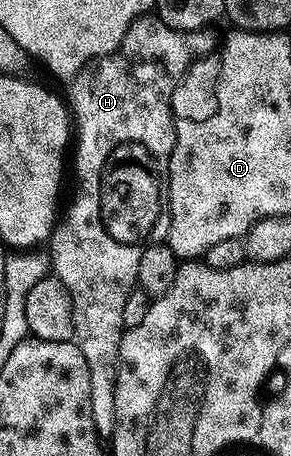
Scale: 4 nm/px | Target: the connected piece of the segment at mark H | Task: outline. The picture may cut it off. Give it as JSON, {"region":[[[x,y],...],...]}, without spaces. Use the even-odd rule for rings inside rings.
{"region":[[[156,16],[140,17],[130,25],[128,32],[124,36],[124,40],[118,45],[118,49],[115,50],[113,54],[109,54],[106,58],[99,58],[98,61],[91,62],[88,66],[83,66],[82,71],[74,77],[68,86],[68,89],[70,89],[70,94],[68,93],[68,105],[73,121],[76,123],[76,141],[72,146],[74,195],[71,196],[70,203],[68,203],[67,206],[65,203],[64,213],[61,215],[60,221],[55,225],[54,231],[50,233],[48,239],[48,253],[53,277],[58,278],[60,284],[64,284],[64,288],[68,288],[68,296],[72,296],[72,320],[74,321],[73,341],[78,344],[80,352],[84,354],[85,363],[88,364],[88,377],[91,385],[92,420],[94,421],[94,427],[96,428],[98,437],[102,440],[110,440],[114,437],[114,425],[116,424],[116,384],[114,381],[116,380],[116,372],[118,371],[120,340],[126,330],[123,321],[124,302],[128,300],[129,294],[136,288],[136,283],[138,281],[138,265],[140,264],[140,256],[142,255],[142,251],[137,245],[118,243],[102,226],[99,185],[101,184],[103,163],[112,150],[122,142],[135,142],[136,144],[143,145],[144,148],[150,150],[155,159],[169,159],[172,148],[174,147],[174,141],[176,140],[176,119],[173,114],[173,108],[170,107],[170,97],[172,96],[173,89],[176,88],[177,81],[180,80],[183,72],[185,72],[193,62],[197,61],[198,58],[215,53],[216,42],[214,46],[214,32],[215,31],[210,28],[204,30],[173,30],[165,26]]]}

